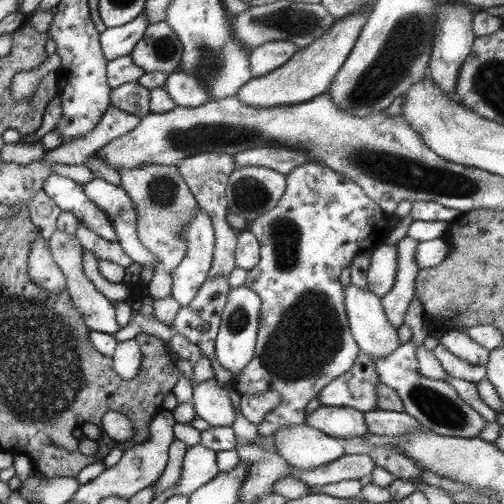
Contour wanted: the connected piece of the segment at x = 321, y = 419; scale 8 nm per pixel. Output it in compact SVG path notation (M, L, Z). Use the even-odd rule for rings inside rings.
M321 406L304 417L305 425L332 438L359 438L367 433L363 413L353 408Z

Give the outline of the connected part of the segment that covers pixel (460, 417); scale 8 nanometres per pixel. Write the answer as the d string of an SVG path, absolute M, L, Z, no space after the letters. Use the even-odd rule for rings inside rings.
M411 340L399 345L393 353L384 358L372 360L378 380L393 390L401 400L403 412L411 415L431 433L440 436L455 436L458 438L476 438L485 422L477 415L461 398L442 380L431 380L424 378L417 371L415 359L415 346Z

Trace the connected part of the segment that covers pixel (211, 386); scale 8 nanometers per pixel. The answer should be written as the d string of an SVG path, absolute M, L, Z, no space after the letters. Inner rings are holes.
M215 379L190 384L193 390L190 402L195 415L209 424L209 427L231 427L235 419L235 410Z

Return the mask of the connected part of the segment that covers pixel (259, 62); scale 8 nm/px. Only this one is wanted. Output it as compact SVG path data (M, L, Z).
M269 41L249 52L249 68L253 78L263 76L287 62L297 47L287 41Z

